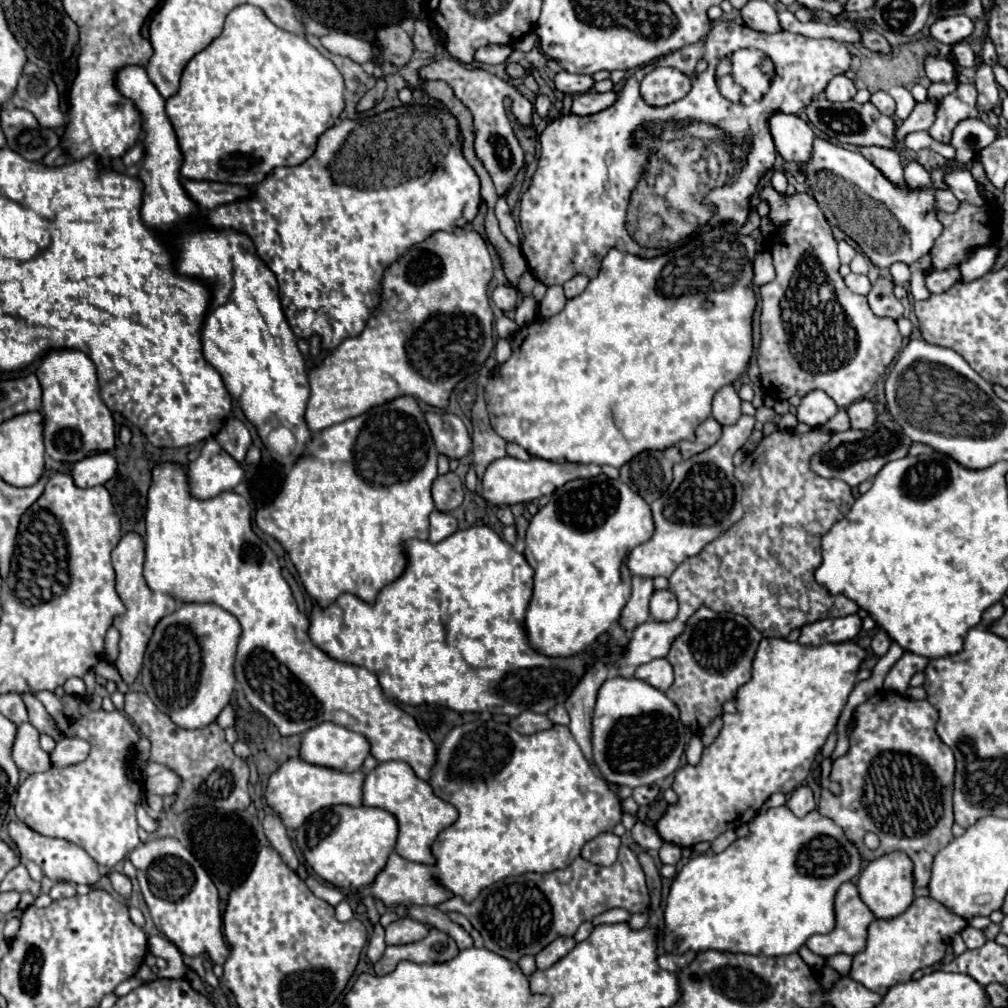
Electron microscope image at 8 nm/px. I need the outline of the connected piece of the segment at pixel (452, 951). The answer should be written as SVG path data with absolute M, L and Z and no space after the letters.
M432 927L430 933L416 943L386 947L382 959L374 965L374 971L376 971L376 975L388 975L396 969L396 965L400 961L444 963L456 955L458 955L458 947L456 947L454 939L448 933Z

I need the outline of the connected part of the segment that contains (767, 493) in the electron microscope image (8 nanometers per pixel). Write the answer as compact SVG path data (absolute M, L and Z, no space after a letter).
M810 429L808 433L796 431L776 431L760 441L760 445L746 455L744 463L736 467L736 479L744 485L742 505L744 517L736 525L732 525L722 537L706 545L696 557L684 561L670 577L670 589L684 589L684 595L678 595L680 611L672 621L646 621L638 625L632 633L632 641L624 657L620 659L618 673L630 677L638 665L648 663L658 657L666 657L674 639L682 635L686 621L700 609L710 607L712 611L728 611L746 617L764 637L788 637L792 629L800 629L806 623L814 623L826 617L846 617L850 613L858 613L858 605L844 595L832 595L826 587L818 585L814 579L814 571L822 563L820 539L830 531L834 521L846 517L846 513L854 505L854 495L848 483L840 479L824 479L810 469L810 459L818 453L828 441L832 433L822 429Z

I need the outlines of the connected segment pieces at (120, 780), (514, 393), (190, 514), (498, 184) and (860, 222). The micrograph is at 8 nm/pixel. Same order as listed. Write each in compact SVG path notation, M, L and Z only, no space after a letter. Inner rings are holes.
M36 691L34 695L56 721L56 727L64 729L64 735L78 731L72 737L90 743L90 753L80 765L66 769L52 767L46 773L30 775L18 787L16 817L40 835L60 837L80 845L98 865L112 869L140 843L136 805L142 803L144 791L140 773L130 763L140 735L122 711L92 711L86 699L76 695L56 697L52 691Z
M712 227L708 231L698 231L684 245L658 255L654 259L642 259L618 249L610 249L602 259L602 267L596 279L590 281L588 289L570 299L560 315L548 321L538 321L530 327L524 327L512 335L512 357L496 369L496 373L488 379L486 393L490 395L488 413L492 417L492 425L500 437L506 441L522 445L530 455L544 457L550 461L580 461L580 463L596 463L596 465L612 465L622 467L634 455L648 449L666 449L680 441L694 441L696 427L708 419L710 403L716 391L724 385L734 383L742 377L748 361L754 353L752 343L752 315L756 309L754 295L754 259L758 255L758 241L750 235L730 233L724 227Z
M160 463L152 471L152 485L148 489L146 507L146 559L144 579L152 591L168 593L186 603L216 603L230 611L242 625L242 637L236 653L236 681L242 685L246 699L254 709L264 713L280 731L282 737L304 733L324 721L332 721L356 733L362 733L370 745L372 755L380 761L404 761L420 779L430 779L436 763L436 743L422 731L412 715L402 711L388 699L376 679L364 667L348 665L330 659L320 651L308 635L310 621L298 611L288 583L282 579L282 569L276 553L252 531L250 503L246 497L224 491L212 499L196 499L190 493L186 469L178 463Z
M452 59L432 61L430 65L420 69L420 77L446 81L454 89L456 97L472 111L474 129L476 129L476 155L482 159L484 167L488 169L488 173L494 181L496 193L500 197L506 195L510 185L516 181L516 175L520 173L520 169L524 165L524 151L522 151L522 147L520 147L520 143L514 135L514 129L512 129L512 123L510 123L508 115L506 115L504 99L510 97L510 95L520 95L520 93L512 85L502 81L500 77L496 77L496 75L484 71L484 69L466 69ZM436 73L438 73L438 77L436 77Z
M816 137L810 159L802 163L802 175L826 219L852 237L880 269L896 261L912 265L932 249L934 239L942 233L942 225L934 213L932 189L896 189L858 151Z

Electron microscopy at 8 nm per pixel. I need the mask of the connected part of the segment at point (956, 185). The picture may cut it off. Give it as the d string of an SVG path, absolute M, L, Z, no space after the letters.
M958 167L958 169L950 169L944 175L944 183L948 185L948 189L956 195L958 201L968 201L974 205L984 205L986 201L980 197L978 193L978 183L974 181L974 177L970 175L968 167Z

